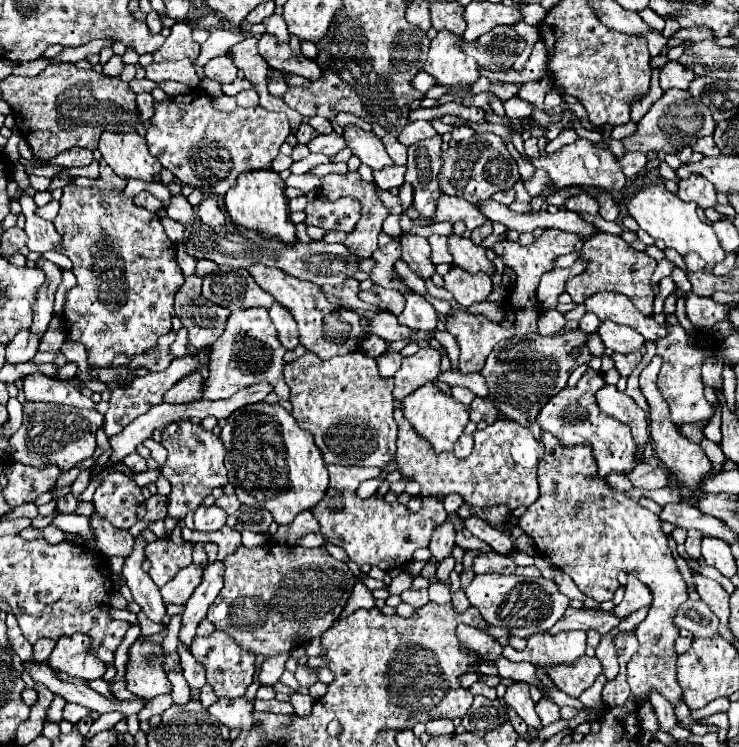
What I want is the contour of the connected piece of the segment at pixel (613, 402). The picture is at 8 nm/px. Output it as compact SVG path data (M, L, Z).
M605 384L601 390L597 390L595 400L601 412L631 426L631 432L639 444L639 454L643 454L643 444L649 440L649 430L647 430L645 412L635 404L635 400L619 392L617 386L611 384Z

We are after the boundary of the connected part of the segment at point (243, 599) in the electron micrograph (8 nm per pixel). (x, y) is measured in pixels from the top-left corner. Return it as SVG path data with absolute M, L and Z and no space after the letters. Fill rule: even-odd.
M263 544L257 548L239 546L235 554L225 558L225 584L209 608L207 620L215 624L217 630L229 634L241 648L255 656L277 656L287 654L307 640L321 636L343 612L357 578L351 574L349 566L335 560L325 548L279 548L277 544Z

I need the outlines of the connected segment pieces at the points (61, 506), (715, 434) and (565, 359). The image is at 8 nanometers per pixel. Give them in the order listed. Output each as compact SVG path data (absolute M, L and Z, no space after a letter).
M67 494L57 502L57 510L63 514L73 514L75 508L77 508L77 500L73 498L73 494Z
M717 402L715 414L709 418L707 426L703 428L705 438L709 438L709 440L711 440L711 442L715 442L715 444L719 444L719 442L721 442L721 412L723 412L723 408L721 408L721 404Z
M581 328L575 330L567 330L565 334L555 334L555 336L541 336L537 332L527 334L527 336L513 336L509 340L499 342L481 374L487 380L489 386L489 400L497 406L499 412L503 412L507 418L519 422L521 426L529 428L533 432L533 436L539 440L541 438L541 428L535 422L537 412L543 408L543 404L547 404L547 400L551 400L557 392L561 392L567 384L569 374L581 366L587 364L593 354L589 352L587 340L591 334L583 332Z

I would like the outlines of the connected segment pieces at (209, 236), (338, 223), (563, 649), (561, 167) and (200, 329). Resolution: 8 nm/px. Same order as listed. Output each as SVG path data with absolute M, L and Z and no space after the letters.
M225 224L219 228L205 228L197 226L191 230L189 238L185 240L187 252L195 258L209 258L215 260L219 266L239 266L249 268L251 264L267 264L277 266L283 272L297 276L299 280L307 280L319 286L337 286L343 284L347 278L353 278L359 272L361 256L351 252L345 244L327 244L327 242L309 242L309 244L295 244L295 248L287 248L285 244L279 244L279 240L263 240L257 232L247 232L245 228L239 228L235 224Z
M309 192L307 198L309 198L309 204L305 208L305 214L307 214L305 224L313 224L323 230L351 232L351 228L355 228L361 216L361 208L359 208L359 202L355 202L355 198L347 196L335 202L327 202L317 192Z
M571 630L571 632L559 632L555 636L551 634L533 634L527 640L527 648L517 652L511 646L503 648L503 656L507 656L513 662L531 662L543 668L559 666L559 664L573 664L579 658L585 656L587 648L587 632L583 630Z
M577 138L573 144L563 146L561 150L553 152L553 154L547 154L547 156L541 156L541 158L533 158L531 164L535 164L537 168L543 168L549 174L549 186L539 196L531 198L531 202L529 202L531 210L541 210L543 204L547 202L547 198L551 194L555 194L557 190L561 190L561 188L585 186L585 188L601 188L601 190L605 190L609 194L617 194L617 192L623 190L623 186L627 182L627 178L619 170L617 158L609 150L595 148L585 138Z
M191 274L175 294L175 314L189 332L189 344L197 350L209 348L223 332L229 310L211 304L201 292L203 278Z

